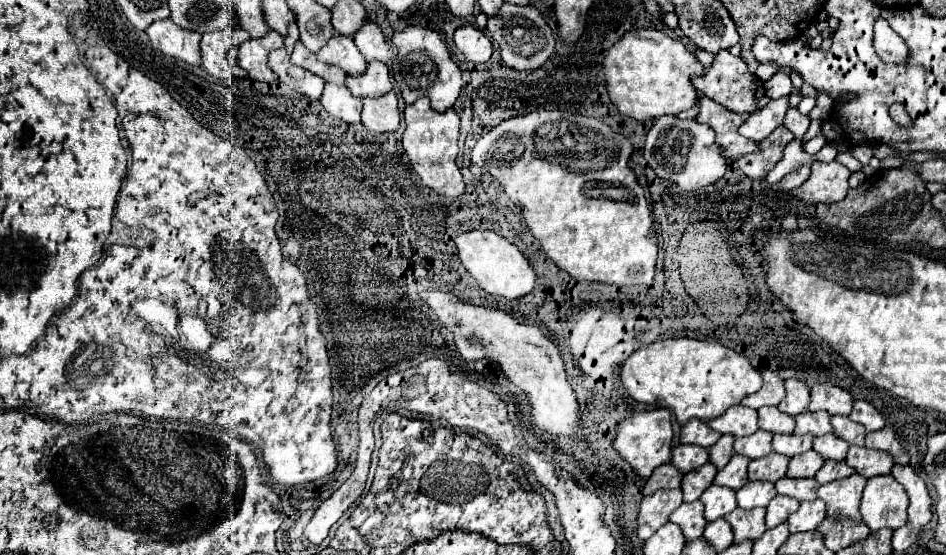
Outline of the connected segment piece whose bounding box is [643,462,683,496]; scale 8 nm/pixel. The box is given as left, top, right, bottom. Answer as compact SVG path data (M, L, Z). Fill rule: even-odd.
M667 462L665 466L657 466L657 470L653 470L653 474L647 478L643 494L651 496L661 488L679 488L681 480L683 480L683 474L671 462Z

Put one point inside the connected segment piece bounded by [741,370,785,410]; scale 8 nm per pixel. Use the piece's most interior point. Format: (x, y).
(772, 392)

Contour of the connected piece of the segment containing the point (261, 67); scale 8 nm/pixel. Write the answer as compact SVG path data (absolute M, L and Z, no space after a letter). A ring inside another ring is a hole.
M269 30L263 38L247 40L245 44L241 44L237 48L237 62L243 70L247 70L251 80L275 82L277 76L267 66L267 56L275 48L283 48L283 38L281 38L281 34Z

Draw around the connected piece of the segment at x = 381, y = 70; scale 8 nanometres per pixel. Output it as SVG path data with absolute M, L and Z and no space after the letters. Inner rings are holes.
M369 62L365 74L359 74L357 78L347 76L347 88L353 96L371 96L379 98L391 90L389 70L381 62Z

